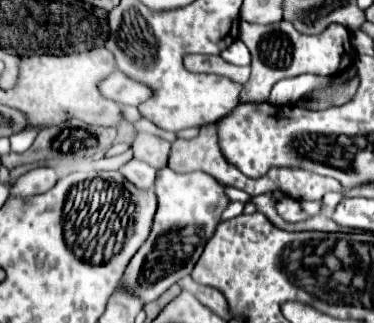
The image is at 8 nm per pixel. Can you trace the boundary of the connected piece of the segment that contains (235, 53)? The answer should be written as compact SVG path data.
M235 40L227 50L223 50L221 58L231 62L231 64L237 64L237 66L249 66L251 64L251 54L241 40Z

